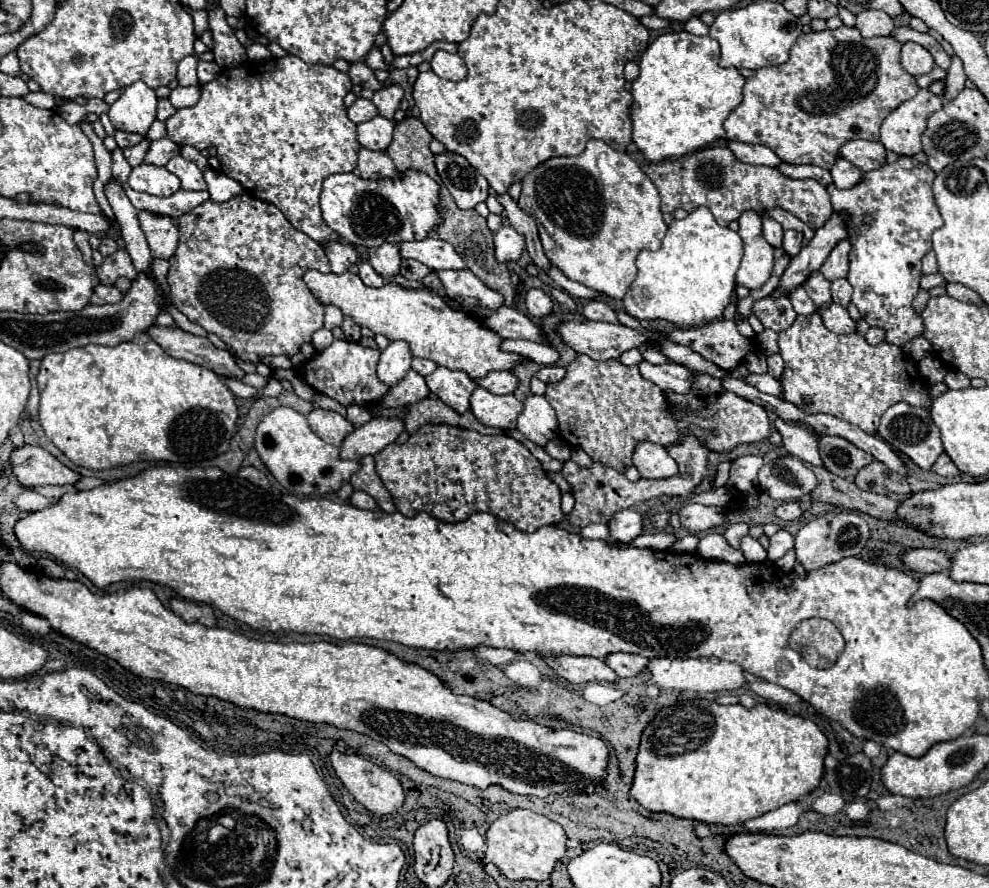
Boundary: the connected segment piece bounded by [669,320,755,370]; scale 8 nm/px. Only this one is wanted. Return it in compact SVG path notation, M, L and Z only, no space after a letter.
M713 320L697 328L679 328L669 332L669 338L697 350L723 370L735 370L747 352L755 350L755 342L741 336L733 320Z

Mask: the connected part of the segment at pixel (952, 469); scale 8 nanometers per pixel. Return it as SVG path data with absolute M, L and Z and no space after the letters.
M941 454L941 456L937 458L937 462L935 462L935 466L933 466L933 472L937 472L939 476L945 476L945 478L953 478L953 476L959 476L959 474L961 474L947 454Z

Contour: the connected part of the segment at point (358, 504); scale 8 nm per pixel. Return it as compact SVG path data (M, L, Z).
M355 492L355 494L351 496L349 502L351 502L355 508L363 508L363 510L377 510L375 500L373 500L369 494L365 494L365 492Z

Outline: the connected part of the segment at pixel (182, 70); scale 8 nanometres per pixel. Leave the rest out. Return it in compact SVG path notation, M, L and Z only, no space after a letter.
M185 56L179 62L179 70L177 70L177 82L179 86L195 86L197 84L197 74L195 74L195 66L197 66L197 56Z

